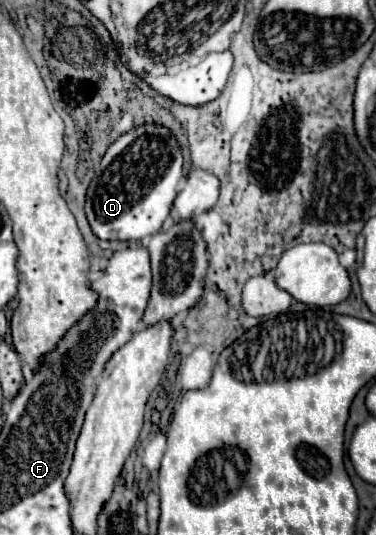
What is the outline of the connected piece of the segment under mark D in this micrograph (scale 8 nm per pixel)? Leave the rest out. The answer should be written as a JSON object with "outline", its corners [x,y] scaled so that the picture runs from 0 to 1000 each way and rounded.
{"outline":[[[380,230],[327,249],[274,290],[263,320],[253,323],[237,357],[226,398],[247,436],[263,447],[316,447],[316,450],[370,450],[386,439],[407,439],[428,428],[434,413],[455,398],[455,383],[471,368],[471,342],[487,331],[487,286],[465,252],[418,230]]]}

